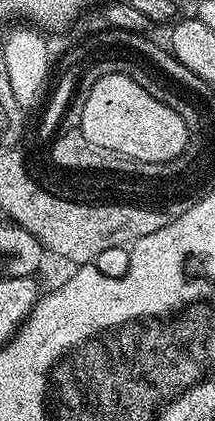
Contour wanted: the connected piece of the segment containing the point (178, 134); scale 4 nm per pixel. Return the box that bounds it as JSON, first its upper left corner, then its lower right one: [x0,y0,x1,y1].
[80,73,189,162]

